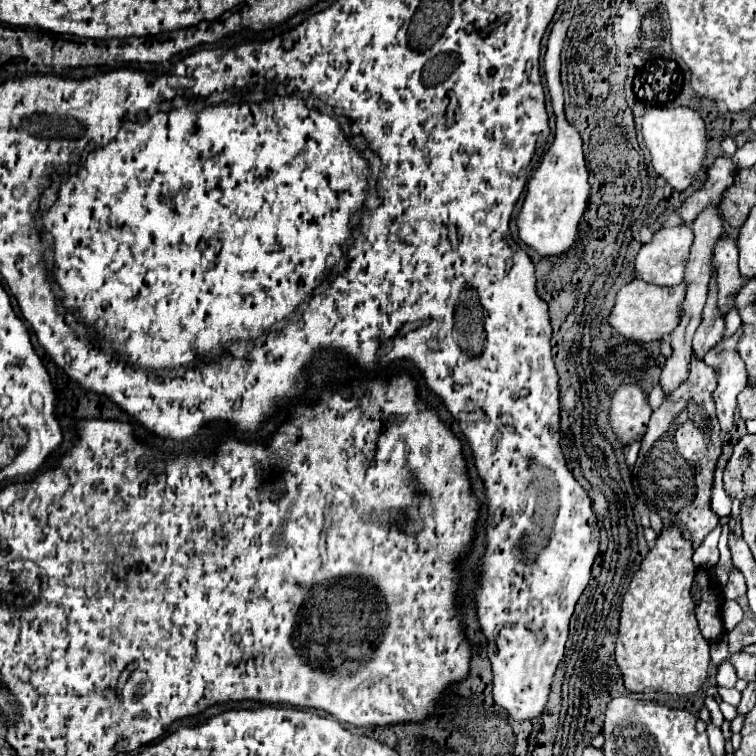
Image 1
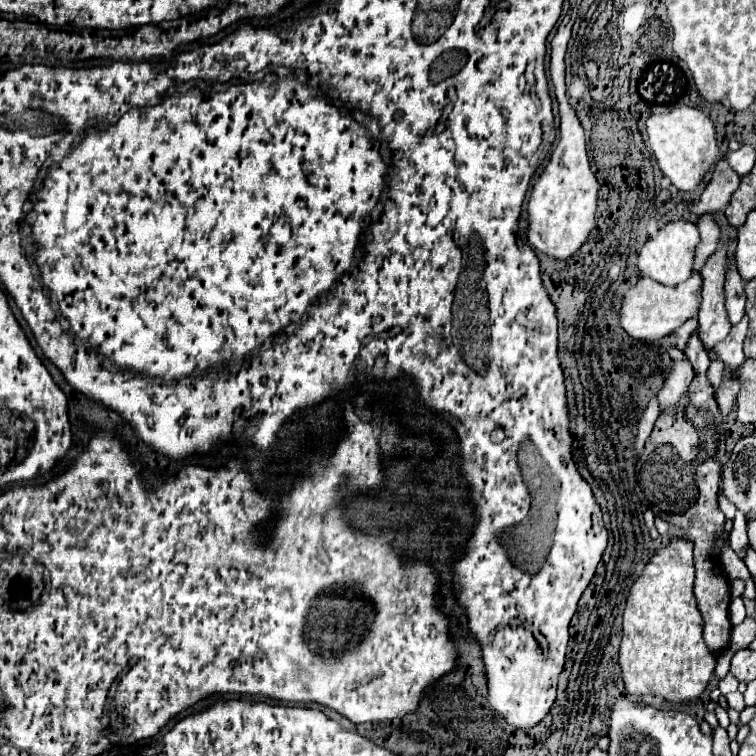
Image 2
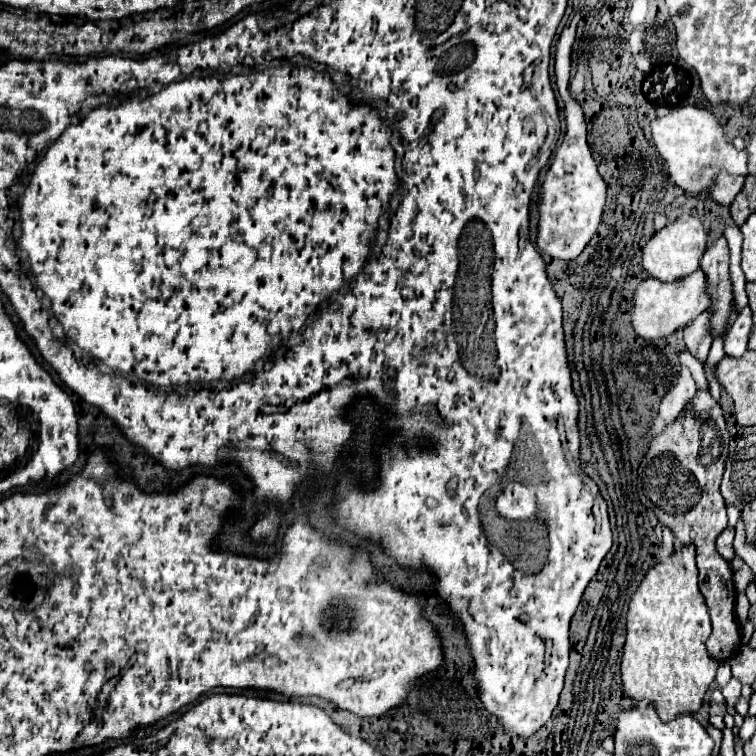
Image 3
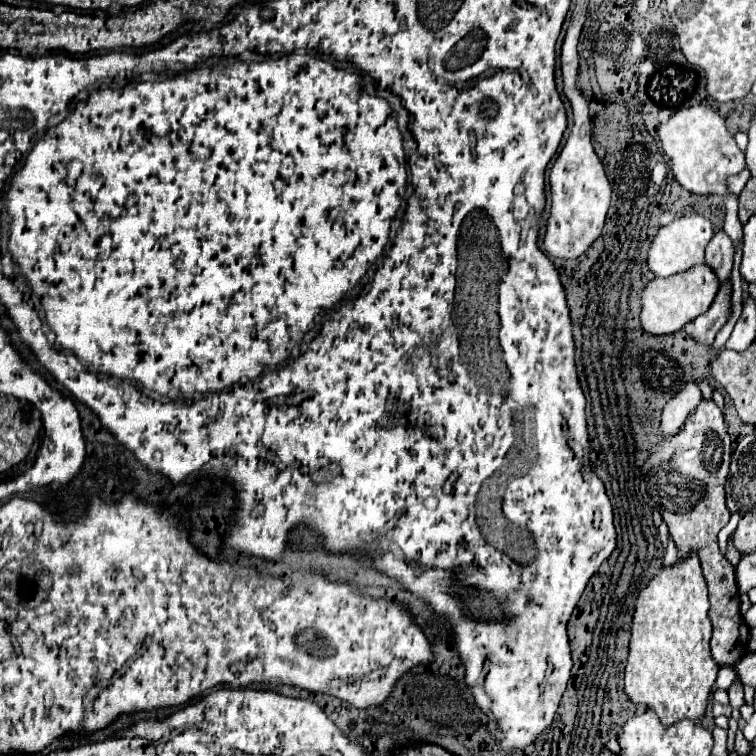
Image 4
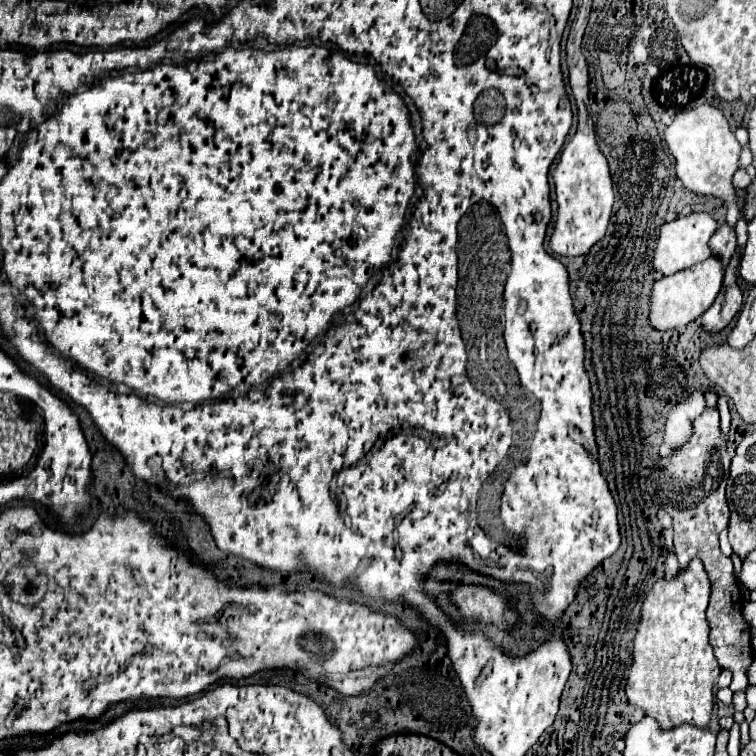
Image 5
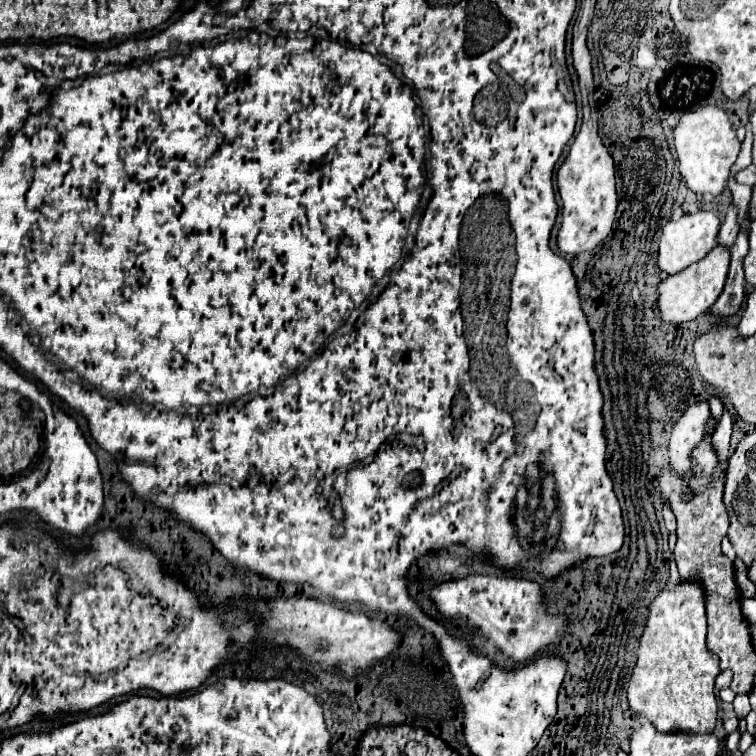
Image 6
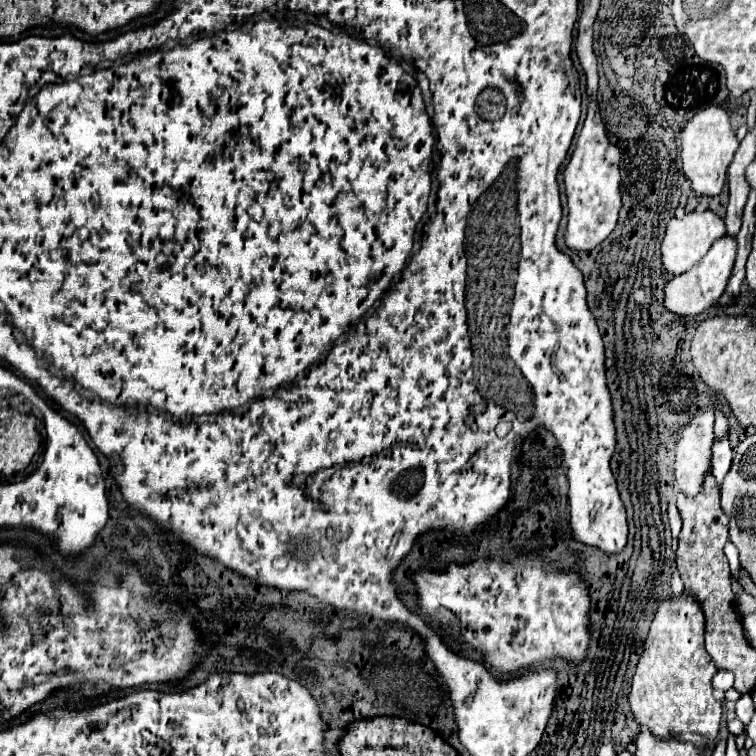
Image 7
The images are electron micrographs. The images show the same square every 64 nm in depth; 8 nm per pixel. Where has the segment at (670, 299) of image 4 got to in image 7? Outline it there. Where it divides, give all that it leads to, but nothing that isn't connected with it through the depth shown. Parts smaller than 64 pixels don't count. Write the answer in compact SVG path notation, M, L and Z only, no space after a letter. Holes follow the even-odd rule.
M722 236L718 238L712 248L708 250L708 254L704 256L704 260L700 260L694 268L690 268L690 272L684 272L680 276L674 276L668 284L666 284L666 308L678 316L698 316L704 310L708 310L710 306L714 306L718 302L718 298L724 294L726 284L732 276L732 268L736 262L736 252L738 252L738 244L736 244L736 236Z

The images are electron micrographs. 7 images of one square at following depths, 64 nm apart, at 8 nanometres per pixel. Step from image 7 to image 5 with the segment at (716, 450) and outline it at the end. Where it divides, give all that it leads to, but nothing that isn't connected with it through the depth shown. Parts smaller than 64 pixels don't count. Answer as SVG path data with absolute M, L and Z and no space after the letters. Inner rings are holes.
M720 394L718 398L718 412L720 412L720 428L722 428L722 436L726 438L728 432L730 432L730 410L728 410L728 398L724 394Z

